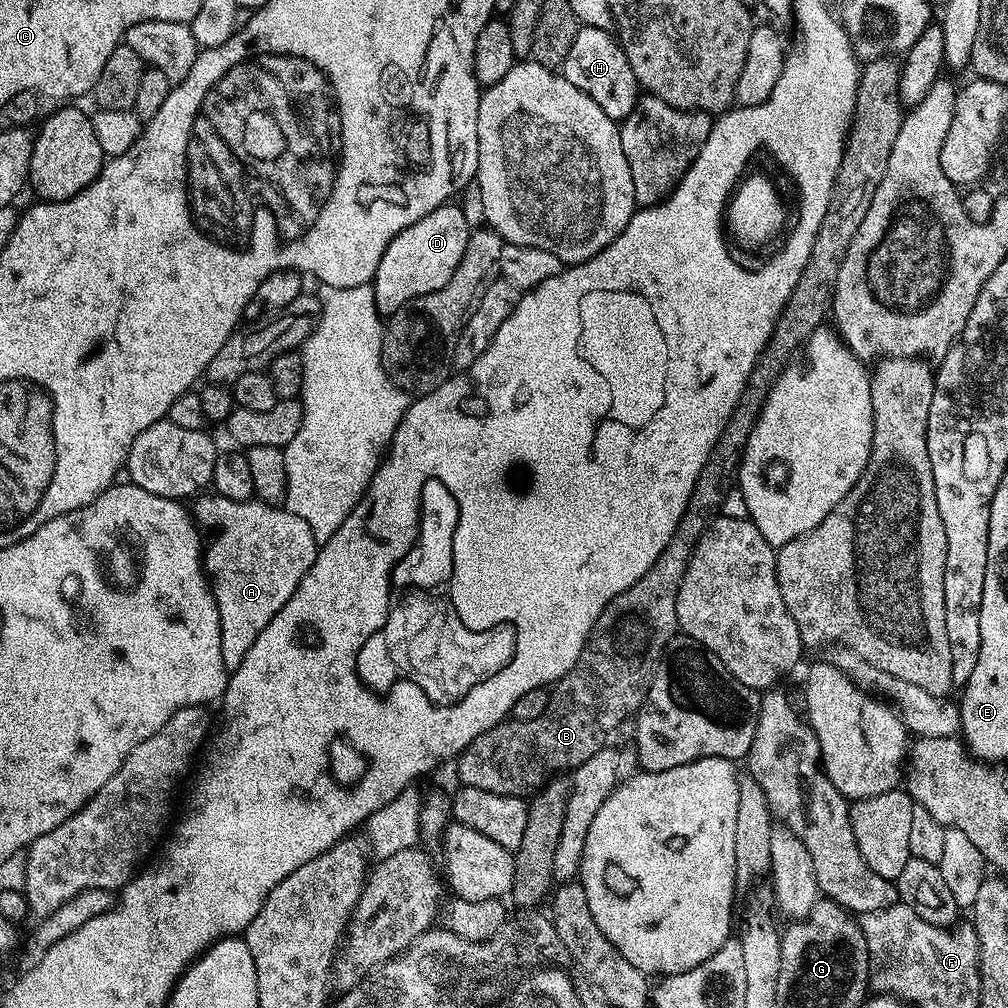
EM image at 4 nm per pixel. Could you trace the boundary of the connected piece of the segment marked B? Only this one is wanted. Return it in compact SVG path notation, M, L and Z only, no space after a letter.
M891 56L867 61L860 69L856 109L832 187L830 206L826 210L826 218L822 218L822 226L818 226L810 258L798 278L798 286L794 286L784 312L774 326L768 345L762 350L742 390L742 398L738 398L738 406L734 406L734 414L730 414L719 442L698 474L690 502L670 542L666 542L666 550L658 554L658 562L654 562L654 566L646 570L646 574L642 574L634 586L615 596L604 607L578 662L574 662L571 670L551 689L549 704L543 714L529 721L506 718L501 724L495 724L483 732L466 751L460 753L454 767L463 787L490 790L494 794L507 796L527 797L535 794L553 774L574 770L582 766L586 758L602 750L609 743L608 735L628 715L629 719L644 705L656 665L664 655L664 647L678 632L678 586L682 586L694 546L708 528L712 508L720 510L726 494L737 487L744 447L774 382L783 374L785 366L792 363L802 346L807 344L814 329L821 327L829 315L838 282L838 266L842 258L846 258L846 250L850 250L850 241L854 239L854 234L858 234L858 226L862 226L866 210L870 210L870 198L874 198L874 190L878 190L882 174L886 174L886 162L890 162L890 150L894 150L894 142L898 139L898 130L902 130L905 115L905 105L900 103L900 64Z

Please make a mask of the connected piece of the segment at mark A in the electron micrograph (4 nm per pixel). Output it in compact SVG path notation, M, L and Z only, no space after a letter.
M215 494L201 495L196 502L190 508L193 517L201 525L216 524L220 531L209 544L207 541L202 567L218 606L222 662L231 670L242 662L246 650L254 646L254 638L270 626L270 618L290 602L294 590L298 590L298 582L314 566L318 542L310 526L284 506L265 504L259 498L231 500Z

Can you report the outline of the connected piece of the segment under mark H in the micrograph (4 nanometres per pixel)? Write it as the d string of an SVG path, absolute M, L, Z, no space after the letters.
M581 26L574 38L574 46L570 46L570 54L566 54L564 59L562 74L578 86L578 90L594 98L611 120L623 122L630 110L634 110L638 99L636 75L620 47L619 39L609 29Z

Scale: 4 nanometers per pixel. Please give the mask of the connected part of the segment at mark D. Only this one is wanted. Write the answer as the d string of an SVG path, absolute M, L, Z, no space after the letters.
M449 202L430 210L424 218L418 218L414 226L406 226L390 242L390 246L384 248L382 258L378 262L378 270L372 278L371 287L374 290L376 309L382 314L396 312L403 304L418 298L422 294L431 294L434 290L442 290L450 278L454 278L454 270L458 262L462 262L462 254L466 254L466 242L470 238L473 229L468 227L466 214L462 214L459 203Z

